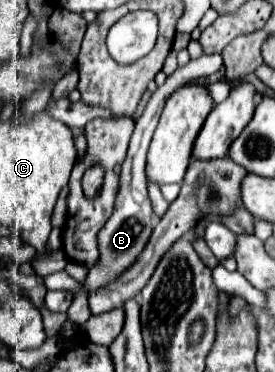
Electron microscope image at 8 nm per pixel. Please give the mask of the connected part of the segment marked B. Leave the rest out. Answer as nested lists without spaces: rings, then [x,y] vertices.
[[[204,55],[196,61],[190,61],[184,67],[178,67],[162,87],[156,89],[156,93],[152,95],[152,99],[148,101],[142,117],[136,119],[136,129],[132,133],[130,139],[130,147],[126,153],[126,159],[122,163],[122,171],[120,171],[120,187],[116,193],[116,205],[114,205],[114,213],[110,217],[110,221],[106,221],[106,225],[100,229],[98,233],[98,265],[88,267],[88,275],[86,281],[82,281],[82,291],[86,295],[94,293],[94,289],[100,289],[102,285],[108,285],[110,281],[118,279],[126,269],[130,269],[130,265],[134,265],[134,261],[138,261],[138,257],[142,255],[142,249],[146,249],[146,241],[150,239],[152,233],[152,203],[148,197],[148,189],[146,189],[146,175],[144,175],[144,163],[146,163],[146,151],[152,139],[152,133],[158,125],[160,119],[160,111],[164,107],[164,101],[182,85],[190,83],[192,79],[200,79],[200,77],[208,77],[212,73],[216,73],[220,69],[220,55]]]

